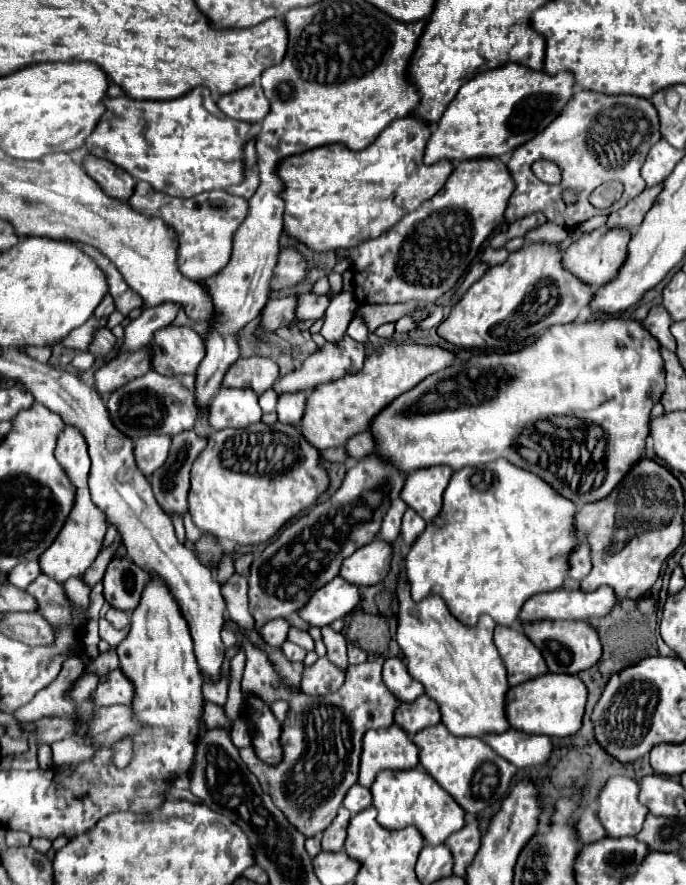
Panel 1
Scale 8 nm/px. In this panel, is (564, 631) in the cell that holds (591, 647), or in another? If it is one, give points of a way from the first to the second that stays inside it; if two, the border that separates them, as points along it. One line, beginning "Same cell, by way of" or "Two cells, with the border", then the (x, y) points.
Same cell, by way of (592, 648), (588, 653)

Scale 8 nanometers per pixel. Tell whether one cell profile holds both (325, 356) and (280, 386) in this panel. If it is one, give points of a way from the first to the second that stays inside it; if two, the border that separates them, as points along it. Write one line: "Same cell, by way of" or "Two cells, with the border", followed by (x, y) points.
Same cell, by way of (305, 377)

